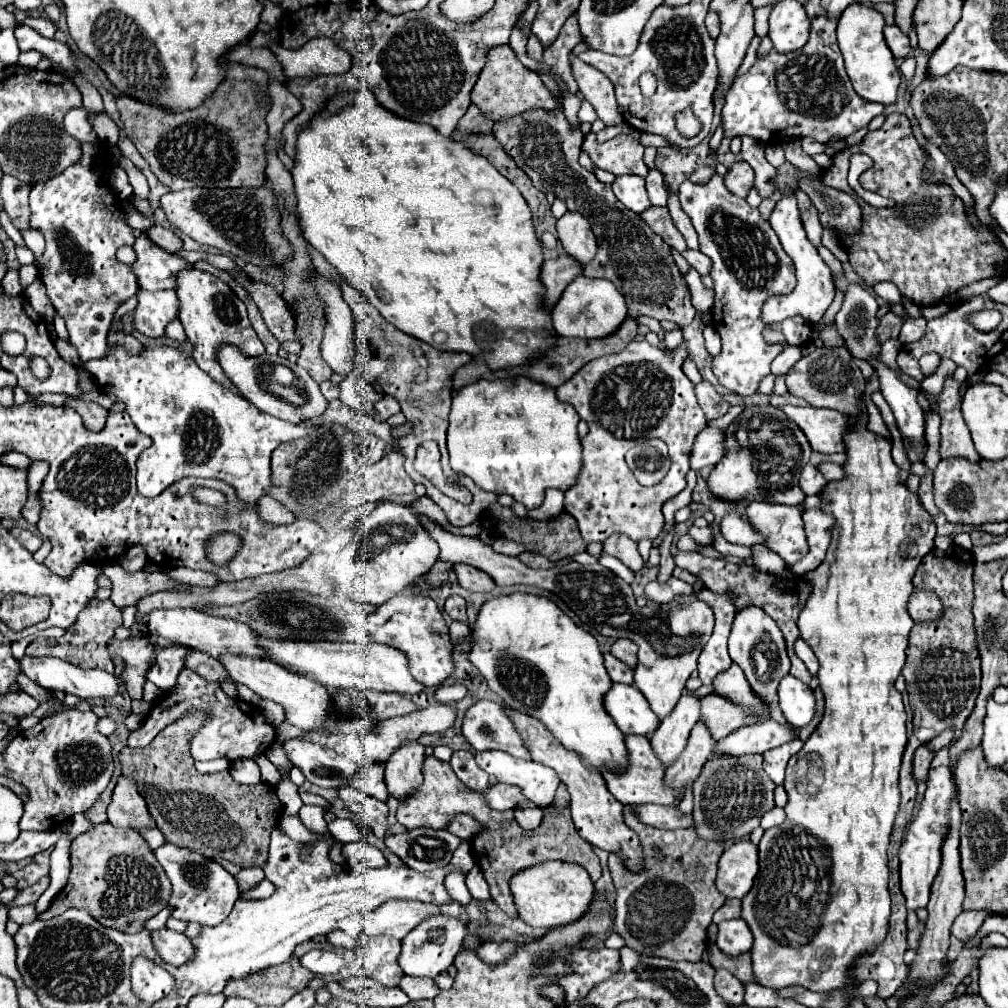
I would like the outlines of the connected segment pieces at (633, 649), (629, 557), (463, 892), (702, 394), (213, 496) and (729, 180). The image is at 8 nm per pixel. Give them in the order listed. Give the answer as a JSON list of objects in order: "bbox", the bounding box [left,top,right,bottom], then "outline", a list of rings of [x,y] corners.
[{"bbox":[611,638,637,668],"outline":[[[627,638],[615,640],[613,646],[611,646],[611,654],[631,668],[637,666],[637,646],[635,646],[635,642],[631,642]]]},{"bbox":[603,534,645,572],"outline":[[[623,534],[609,536],[609,540],[605,540],[605,544],[603,544],[603,552],[619,558],[631,572],[639,572],[645,566],[643,558],[637,552],[637,544]]]},{"bbox":[447,872,471,908],"outline":[[[451,872],[451,874],[447,876],[447,890],[449,890],[449,894],[451,894],[463,908],[471,902],[471,894],[469,894],[469,890],[467,890],[467,886],[465,886],[465,874],[461,874],[461,872]]]},{"bbox":[695,380,731,420],"outline":[[[705,380],[699,382],[695,386],[695,392],[697,392],[699,406],[703,408],[707,420],[717,420],[717,418],[721,418],[721,416],[727,414],[727,410],[729,410],[731,404],[723,396],[719,396],[717,390],[709,382],[705,382]]]},{"bbox":[195,488,225,506],"outline":[[[197,488],[195,498],[205,502],[205,504],[211,504],[211,506],[223,506],[225,504],[225,496],[221,492],[209,490],[209,488]]]},{"bbox":[725,162,753,198],"outline":[[[735,162],[731,170],[725,174],[725,186],[739,198],[747,198],[753,188],[753,168],[747,162]]]}]

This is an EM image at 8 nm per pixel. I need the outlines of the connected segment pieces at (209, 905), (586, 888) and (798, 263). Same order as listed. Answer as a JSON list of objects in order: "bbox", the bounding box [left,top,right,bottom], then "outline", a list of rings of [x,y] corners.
[{"bbox":[155,842,239,926],"outline":[[[169,842],[157,848],[155,856],[173,884],[173,896],[169,904],[175,908],[173,910],[175,918],[185,922],[205,924],[205,926],[217,926],[229,916],[233,904],[239,898],[239,892],[237,892],[235,878],[225,868],[221,868],[217,862],[209,858],[203,858],[197,852],[189,852],[187,848],[175,848]]]},{"bbox":[511,862,595,928],"outline":[[[543,862],[529,870],[519,872],[511,880],[511,892],[515,896],[515,904],[519,916],[529,926],[541,928],[559,928],[579,920],[591,904],[595,894],[595,884],[585,872],[585,868],[569,862]]]},{"bbox":[761,192,835,326],"outline":[[[787,192],[781,198],[781,202],[773,210],[769,222],[771,222],[773,230],[775,230],[775,234],[779,236],[785,252],[791,256],[791,260],[795,264],[795,270],[797,270],[797,286],[787,296],[781,296],[781,298],[779,296],[773,296],[773,298],[768,298],[763,305],[761,319],[765,324],[771,325],[785,320],[787,316],[799,315],[803,316],[807,322],[811,322],[815,326],[821,320],[821,316],[825,314],[825,310],[831,306],[833,296],[835,296],[835,286],[833,286],[833,276],[831,276],[829,266],[821,260],[821,256],[817,254],[815,246],[805,236],[805,230],[803,230],[801,218],[799,218],[797,200],[795,200],[793,192]]]}]

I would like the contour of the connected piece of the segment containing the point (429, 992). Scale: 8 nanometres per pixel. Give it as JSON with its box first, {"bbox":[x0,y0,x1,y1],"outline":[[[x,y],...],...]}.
{"bbox":[399,976,441,1000],"outline":[[[403,976],[401,984],[399,984],[411,1000],[417,998],[435,998],[441,990],[437,988],[437,984],[431,978],[415,978],[415,976]]]}

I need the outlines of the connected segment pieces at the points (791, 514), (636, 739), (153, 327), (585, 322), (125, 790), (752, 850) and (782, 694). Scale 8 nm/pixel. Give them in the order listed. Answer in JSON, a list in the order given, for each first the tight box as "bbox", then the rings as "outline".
[{"bbox":[747,502,809,564],"outline":[[[751,502],[747,506],[747,516],[749,522],[767,538],[765,546],[779,554],[787,564],[801,560],[809,552],[799,508]]]},{"bbox":[605,736,683,806],"outline":[[[625,736],[625,744],[629,750],[629,772],[623,774],[611,774],[605,772],[605,782],[609,792],[621,802],[621,804],[661,804],[661,806],[675,806],[683,800],[683,792],[669,788],[663,784],[665,766],[661,766],[661,760],[655,756],[649,740],[645,736]]]},{"bbox":[133,290,179,338],"outline":[[[141,290],[137,298],[139,304],[133,312],[135,328],[149,338],[161,338],[165,334],[167,324],[177,320],[179,304],[175,290],[161,290],[161,292]]]},{"bbox":[551,276,627,338],"outline":[[[577,276],[567,290],[563,292],[561,300],[553,306],[551,310],[553,318],[553,328],[557,330],[559,336],[579,336],[579,338],[597,338],[597,336],[609,336],[621,320],[627,318],[627,308],[625,308],[625,298],[609,280],[591,280],[585,276]]]},{"bbox":[107,776,155,828],"outline":[[[121,776],[115,790],[113,790],[113,800],[107,808],[109,822],[119,828],[155,828],[155,820],[147,812],[147,804],[137,792],[135,784],[131,778]]]},{"bbox":[717,840,759,898],"outline":[[[739,840],[731,844],[719,858],[717,888],[727,898],[745,898],[751,890],[753,880],[759,872],[757,846],[749,840]]]},{"bbox":[779,674,815,728],"outline":[[[787,674],[779,684],[779,706],[789,724],[793,724],[795,728],[803,728],[815,716],[813,690],[801,680]]]}]

